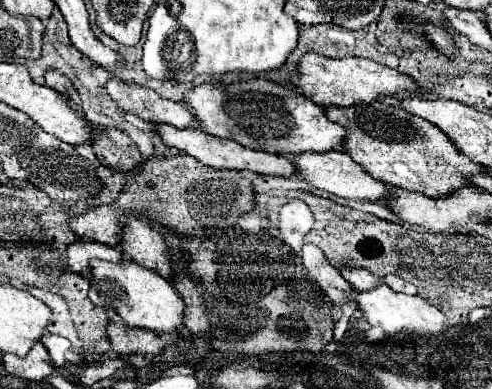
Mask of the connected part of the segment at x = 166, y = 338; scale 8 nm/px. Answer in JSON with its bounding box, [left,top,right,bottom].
[107,315,177,357]

